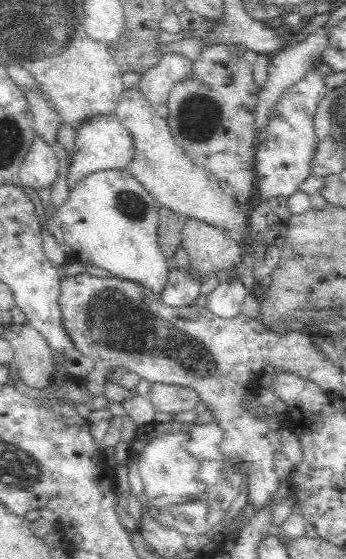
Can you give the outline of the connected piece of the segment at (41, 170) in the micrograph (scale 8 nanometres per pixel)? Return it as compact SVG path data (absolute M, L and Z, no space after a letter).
M35 138L33 147L23 160L19 170L20 186L40 190L50 190L58 180L58 158L56 152L44 141Z

